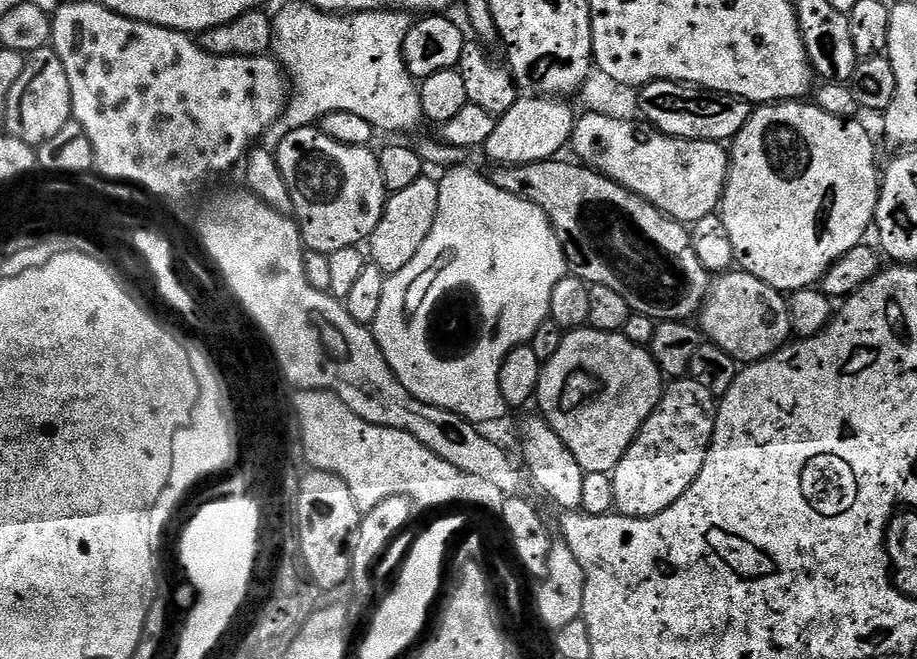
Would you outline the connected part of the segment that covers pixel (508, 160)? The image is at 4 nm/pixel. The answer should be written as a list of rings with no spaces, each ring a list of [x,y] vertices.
[[[528,94],[517,98],[514,106],[510,106],[510,110],[506,110],[506,114],[497,119],[494,134],[490,134],[488,141],[482,145],[482,152],[496,166],[551,160],[559,157],[563,148],[565,151],[569,147],[572,127],[576,122],[577,117],[572,116],[571,106],[563,99]]]

